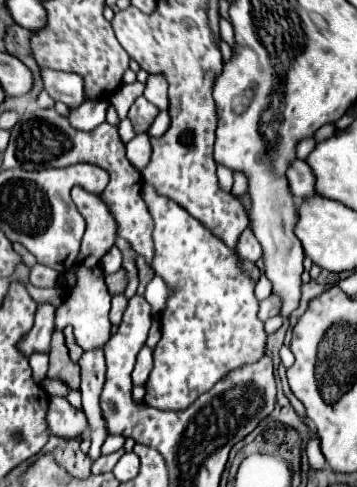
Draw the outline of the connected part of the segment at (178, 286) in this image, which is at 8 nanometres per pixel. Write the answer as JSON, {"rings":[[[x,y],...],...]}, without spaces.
{"rings":[[[144,184],[142,196],[154,218],[154,272],[172,290],[166,298],[166,308],[160,316],[162,338],[154,348],[154,368],[146,382],[144,402],[160,410],[184,410],[200,394],[210,390],[228,370],[242,364],[256,362],[264,354],[266,332],[264,324],[258,320],[258,300],[254,296],[254,280],[250,280],[240,268],[234,252],[224,246],[224,242],[214,236],[206,226],[202,226],[194,216],[190,216],[176,202],[158,196],[152,186]]]}

